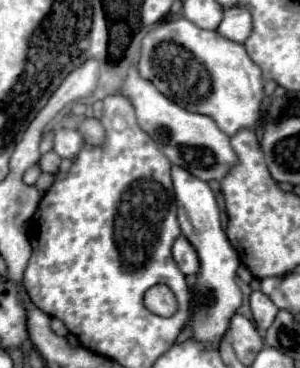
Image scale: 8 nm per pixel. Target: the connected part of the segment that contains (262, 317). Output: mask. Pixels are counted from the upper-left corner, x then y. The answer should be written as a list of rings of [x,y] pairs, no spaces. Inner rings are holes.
[[[252,292],[252,296],[250,296],[250,308],[252,308],[252,314],[254,314],[256,326],[262,328],[262,330],[266,330],[274,322],[274,318],[278,314],[278,308],[262,292]]]

